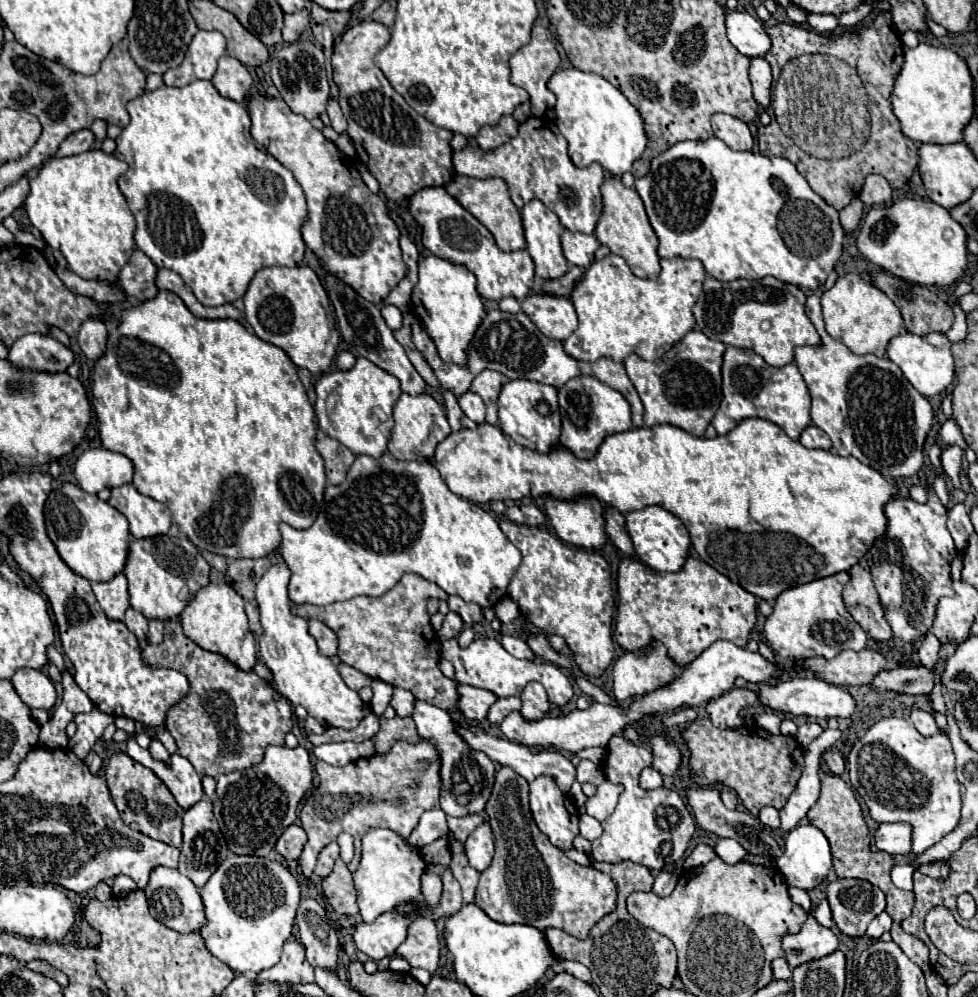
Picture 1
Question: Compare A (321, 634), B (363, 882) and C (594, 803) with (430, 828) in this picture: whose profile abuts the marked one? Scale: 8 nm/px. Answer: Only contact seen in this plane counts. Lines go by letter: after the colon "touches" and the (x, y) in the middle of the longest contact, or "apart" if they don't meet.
A: apart
B: touches (410, 844)
C: apart

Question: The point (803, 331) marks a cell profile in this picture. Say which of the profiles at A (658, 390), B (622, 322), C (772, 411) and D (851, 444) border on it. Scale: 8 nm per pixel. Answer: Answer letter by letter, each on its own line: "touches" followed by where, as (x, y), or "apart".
A: touches (710, 337)
B: touches (697, 301)
C: touches (760, 356)
D: touches (814, 327)

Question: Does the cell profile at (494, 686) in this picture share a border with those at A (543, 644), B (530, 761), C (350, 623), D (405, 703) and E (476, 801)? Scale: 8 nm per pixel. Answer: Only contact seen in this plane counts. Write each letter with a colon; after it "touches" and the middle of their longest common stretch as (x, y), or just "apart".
A: touches (555, 664)
B: apart
C: touches (440, 650)
D: apart
E: apart

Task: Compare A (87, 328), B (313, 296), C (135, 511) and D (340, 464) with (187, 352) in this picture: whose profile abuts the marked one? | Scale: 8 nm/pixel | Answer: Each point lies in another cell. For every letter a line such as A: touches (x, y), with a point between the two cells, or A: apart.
A: touches (104, 350)
B: touches (273, 345)
C: touches (155, 499)
D: touches (322, 459)

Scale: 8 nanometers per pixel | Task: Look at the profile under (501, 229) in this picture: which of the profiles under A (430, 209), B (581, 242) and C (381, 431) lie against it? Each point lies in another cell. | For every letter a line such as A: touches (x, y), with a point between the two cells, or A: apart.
A: touches (480, 223)
B: apart
C: apart

